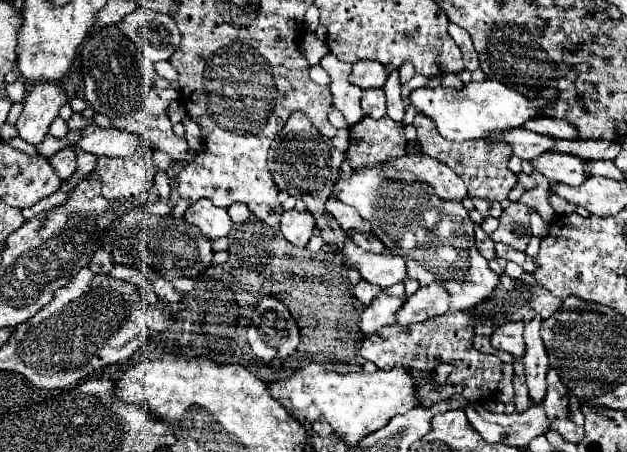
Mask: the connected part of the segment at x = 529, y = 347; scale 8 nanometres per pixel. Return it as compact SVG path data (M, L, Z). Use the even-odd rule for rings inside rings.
M534 317L532 321L524 323L524 343L526 353L522 357L524 371L526 371L526 385L530 391L532 403L540 403L546 393L546 373L550 369L548 353L544 347L544 341L540 337L540 317Z

